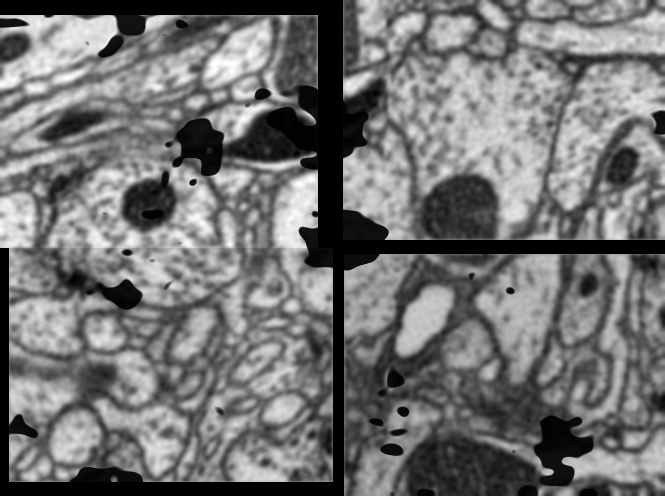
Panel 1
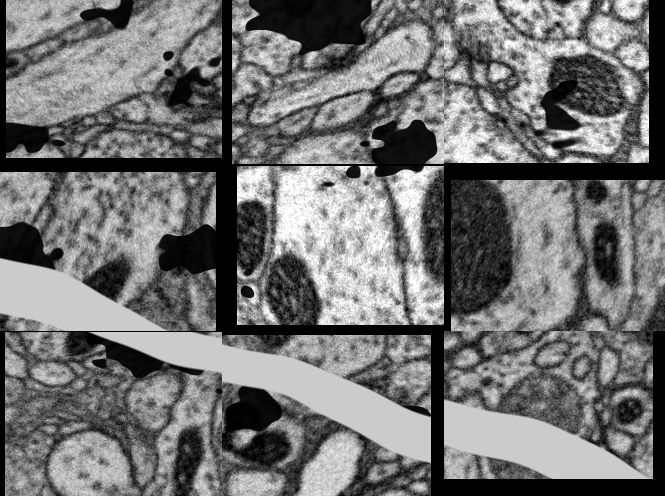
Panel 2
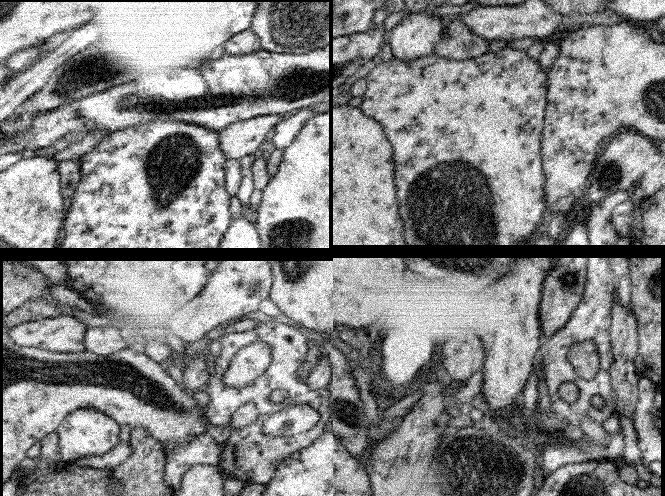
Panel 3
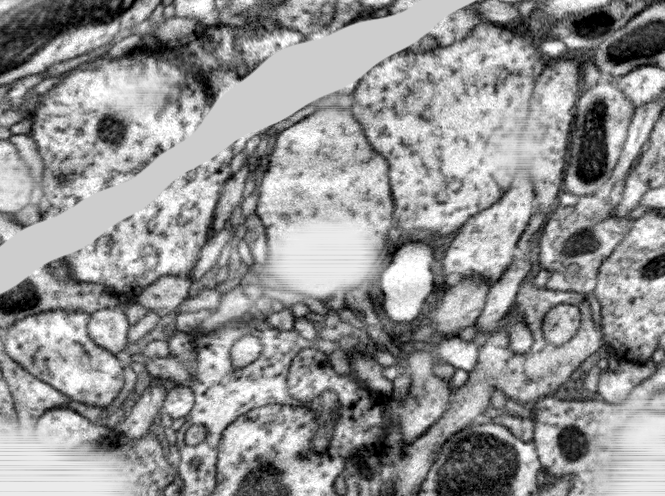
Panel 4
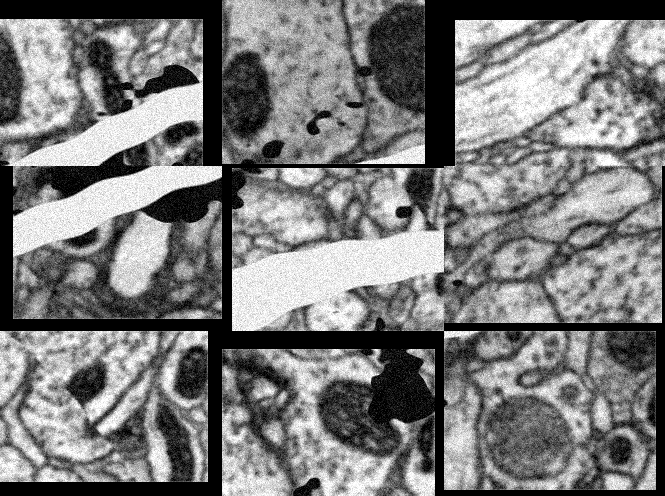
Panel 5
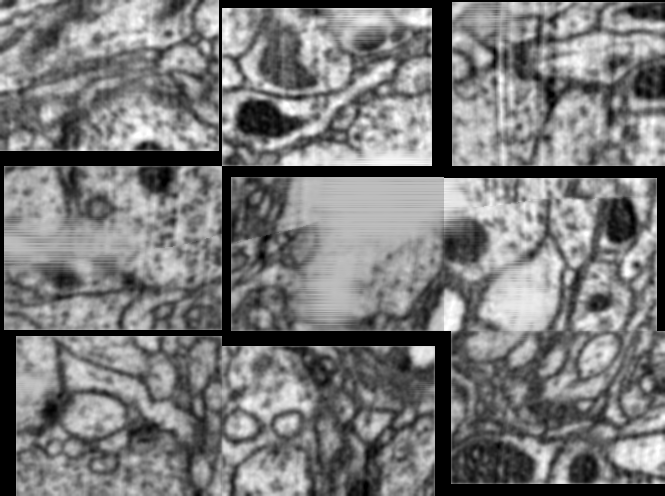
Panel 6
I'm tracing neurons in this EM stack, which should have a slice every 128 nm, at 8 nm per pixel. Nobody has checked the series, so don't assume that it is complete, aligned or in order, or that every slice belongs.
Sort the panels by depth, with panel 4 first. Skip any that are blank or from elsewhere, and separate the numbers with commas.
4, 6, 1, 3, 5, 2

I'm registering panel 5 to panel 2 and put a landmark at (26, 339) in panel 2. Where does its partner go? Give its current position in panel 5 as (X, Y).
(27, 439)

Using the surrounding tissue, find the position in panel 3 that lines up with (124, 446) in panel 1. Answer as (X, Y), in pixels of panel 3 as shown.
(139, 435)

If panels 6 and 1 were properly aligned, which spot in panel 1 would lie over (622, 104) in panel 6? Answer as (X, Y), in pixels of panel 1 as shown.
(661, 79)

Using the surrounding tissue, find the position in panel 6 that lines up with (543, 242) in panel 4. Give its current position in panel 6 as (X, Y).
(580, 291)

